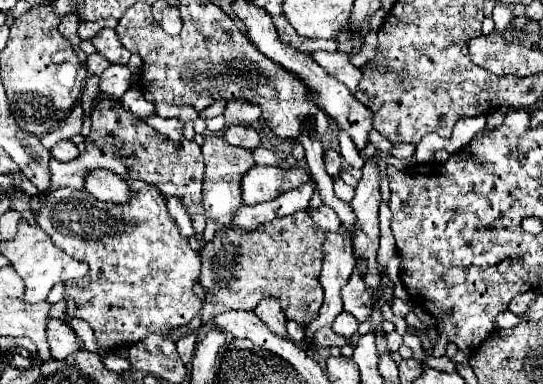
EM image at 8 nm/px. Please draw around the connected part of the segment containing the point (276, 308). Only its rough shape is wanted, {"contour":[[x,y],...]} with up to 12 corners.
{"contour":[[264,298],[254,314],[276,334],[286,334],[286,316],[276,298]]}

